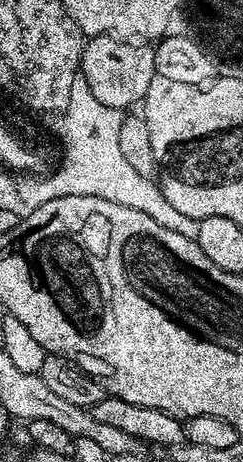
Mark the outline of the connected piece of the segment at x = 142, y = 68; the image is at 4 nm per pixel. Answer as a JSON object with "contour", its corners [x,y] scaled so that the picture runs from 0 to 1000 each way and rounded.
{"contour":[[[374,78],[337,100],[337,136],[329,141],[329,169],[362,177],[362,195],[379,195],[428,229],[461,229],[490,238],[535,238],[547,229],[580,227],[584,216],[609,203],[609,184],[642,162],[642,113],[613,93],[539,95],[531,87],[481,87],[457,78]]]}

